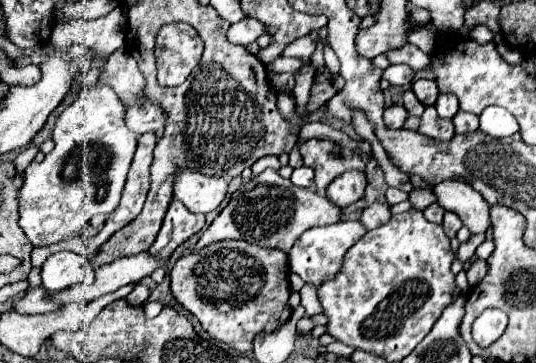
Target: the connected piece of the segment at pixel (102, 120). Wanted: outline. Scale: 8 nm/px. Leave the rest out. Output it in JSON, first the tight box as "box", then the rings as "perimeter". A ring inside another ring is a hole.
{"box":[18,86,136,246],"perimeter":[[[108,86],[86,88],[74,104],[66,108],[66,116],[60,116],[54,128],[54,154],[66,154],[66,162],[50,162],[50,170],[26,170],[24,184],[18,194],[20,206],[20,228],[34,246],[50,246],[70,236],[84,232],[84,226],[94,214],[110,214],[118,208],[122,188],[126,182],[126,172],[130,168],[136,136],[124,124],[124,106],[116,92]]]}

